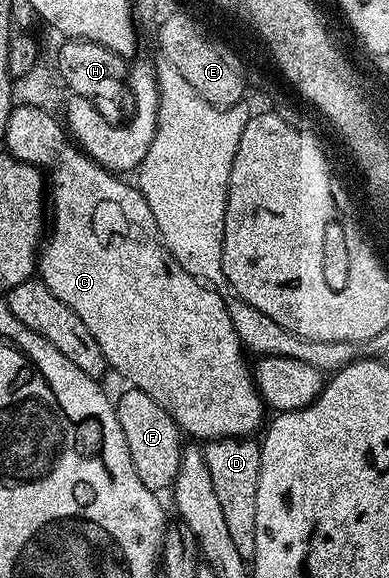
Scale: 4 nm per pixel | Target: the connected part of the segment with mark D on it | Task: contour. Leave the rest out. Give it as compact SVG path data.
M250 437L241 439L212 439L202 447L204 461L208 461L208 473L212 473L212 485L216 488L216 498L220 500L220 509L224 513L224 521L228 525L228 533L236 549L247 561L255 558L260 547L260 453L261 446Z

